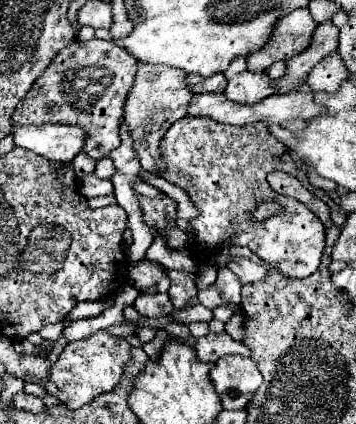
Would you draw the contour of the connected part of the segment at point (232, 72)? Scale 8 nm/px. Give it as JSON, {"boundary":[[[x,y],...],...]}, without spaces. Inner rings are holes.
{"boundary":[[[243,56],[233,58],[231,66],[223,74],[229,82],[225,88],[225,96],[233,102],[255,104],[255,102],[261,102],[265,96],[271,94],[271,80],[267,78],[267,74],[249,72],[245,68]]]}

